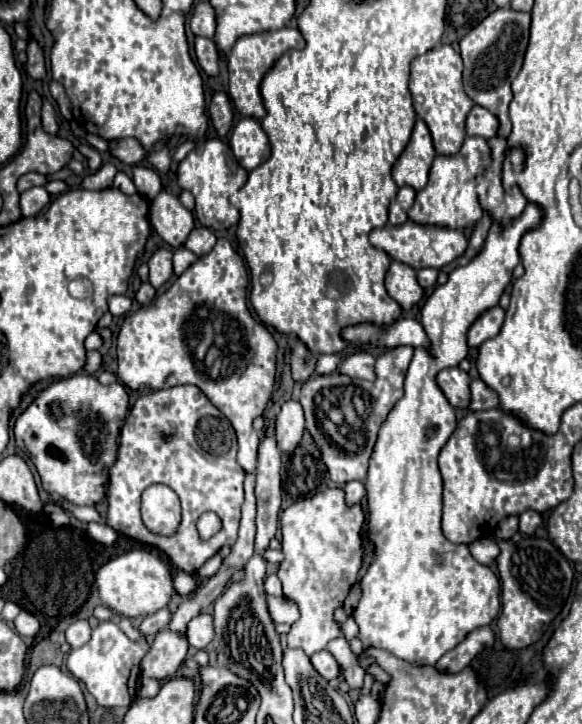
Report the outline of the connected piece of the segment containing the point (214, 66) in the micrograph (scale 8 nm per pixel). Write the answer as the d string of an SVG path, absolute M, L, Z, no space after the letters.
M196 38L194 40L194 52L196 52L196 60L198 60L200 68L208 76L216 76L218 74L218 62L220 62L216 44L210 38Z

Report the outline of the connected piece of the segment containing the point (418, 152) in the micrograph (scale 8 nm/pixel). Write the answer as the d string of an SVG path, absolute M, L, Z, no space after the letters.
M418 118L412 130L410 142L406 144L404 152L392 166L394 182L398 186L412 186L414 190L422 190L428 182L428 172L434 156L436 156L436 150L432 144L430 130L426 122Z

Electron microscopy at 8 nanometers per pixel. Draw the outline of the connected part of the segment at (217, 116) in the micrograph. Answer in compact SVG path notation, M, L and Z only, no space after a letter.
M218 92L212 96L212 102L208 106L208 116L210 116L218 136L224 138L232 128L232 108L230 108L230 100L224 92Z

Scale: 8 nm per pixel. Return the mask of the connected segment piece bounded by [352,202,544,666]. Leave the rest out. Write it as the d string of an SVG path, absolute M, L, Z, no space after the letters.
M528 202L524 212L514 218L508 226L494 222L482 250L466 264L458 266L444 286L438 286L432 296L426 300L422 308L422 326L426 336L432 342L432 348L416 348L414 358L410 362L406 382L404 382L404 398L392 408L384 426L380 428L378 442L374 446L370 468L366 476L366 500L368 500L368 540L376 546L376 556L372 564L366 568L360 588L362 598L352 612L358 624L358 638L362 642L362 652L370 648L380 648L390 652L392 656L406 660L416 666L434 666L448 650L458 646L472 630L490 626L500 610L500 582L496 574L476 562L466 544L452 544L440 528L442 518L442 476L438 470L438 454L442 446L448 442L450 434L456 428L456 412L442 394L436 384L436 374L442 368L456 366L460 360L468 356L466 334L472 322L496 306L500 294L512 280L512 270L520 262L520 240L526 232L540 226L544 212L538 204Z

